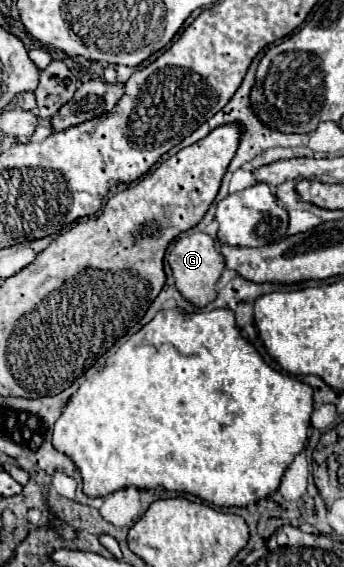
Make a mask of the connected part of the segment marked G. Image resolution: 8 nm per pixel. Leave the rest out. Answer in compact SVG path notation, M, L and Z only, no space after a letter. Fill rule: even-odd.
M194 232L188 234L184 238L180 238L176 242L176 246L172 248L170 256L168 256L168 264L174 272L176 278L176 288L182 292L182 296L190 302L194 302L196 306L206 306L210 302L216 300L216 282L222 276L224 270L224 256L218 252L216 248L216 240L210 238L204 232Z

